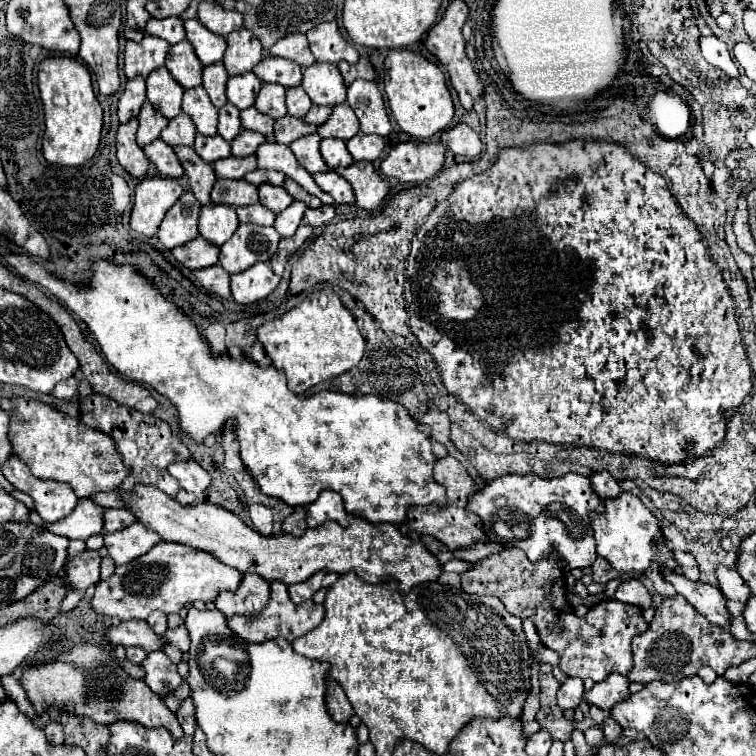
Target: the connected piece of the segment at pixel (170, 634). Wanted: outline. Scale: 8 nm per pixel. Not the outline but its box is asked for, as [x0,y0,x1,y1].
[162,626,190,652]

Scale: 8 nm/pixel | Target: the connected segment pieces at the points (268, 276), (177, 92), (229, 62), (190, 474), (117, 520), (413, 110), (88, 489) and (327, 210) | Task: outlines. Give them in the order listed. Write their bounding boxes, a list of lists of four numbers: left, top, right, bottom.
[[230,264,280,304],[146,66,184,120],[224,28,262,76],[168,460,212,496],[102,508,136,534],[384,50,454,140],[10,398,130,498],[304,204,334,226]]

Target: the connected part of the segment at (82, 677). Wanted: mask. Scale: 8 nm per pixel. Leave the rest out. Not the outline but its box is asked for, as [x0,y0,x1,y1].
[20,644,182,738]

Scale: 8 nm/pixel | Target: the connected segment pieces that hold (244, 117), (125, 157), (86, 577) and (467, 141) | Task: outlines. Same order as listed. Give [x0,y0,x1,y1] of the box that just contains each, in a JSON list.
[[240,108,274,134],[116,118,150,178],[64,550,100,590],[442,122,482,160]]

